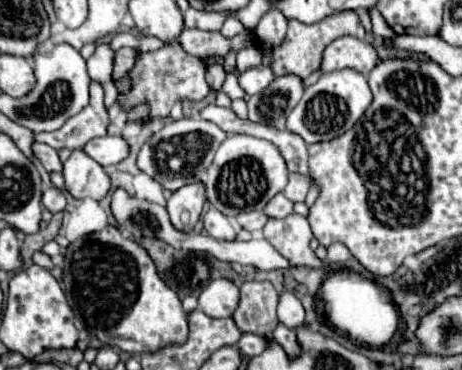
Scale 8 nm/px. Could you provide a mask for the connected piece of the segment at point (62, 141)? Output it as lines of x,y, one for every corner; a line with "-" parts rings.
91,81
89,87
91,101
83,111
73,115
61,129
51,133
33,133
35,141
47,143
53,149
81,149
89,139
103,137
109,125
107,111
103,107
103,85
97,81

